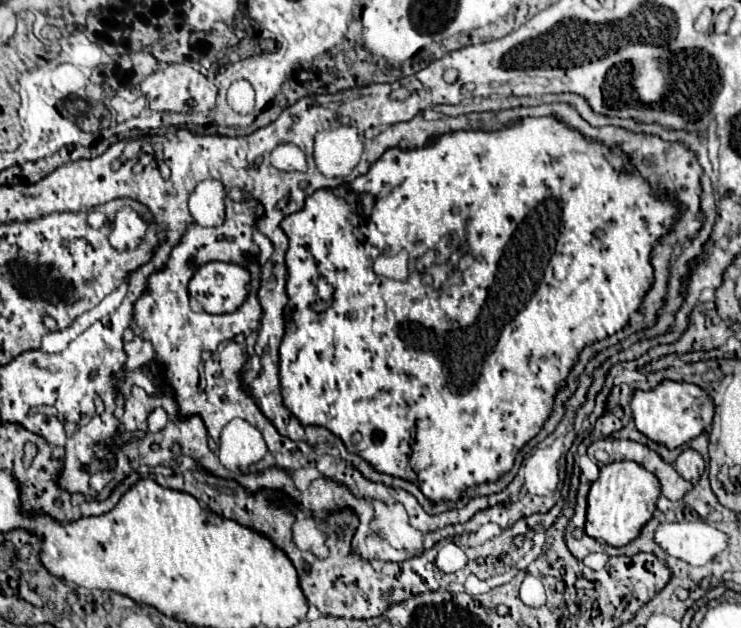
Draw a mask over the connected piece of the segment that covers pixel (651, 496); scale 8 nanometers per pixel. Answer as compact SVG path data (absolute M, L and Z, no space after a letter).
M630 460L606 464L600 468L598 480L592 482L588 492L586 510L586 534L604 540L610 546L624 546L634 540L640 528L652 518L656 510L656 498L660 496L658 478Z

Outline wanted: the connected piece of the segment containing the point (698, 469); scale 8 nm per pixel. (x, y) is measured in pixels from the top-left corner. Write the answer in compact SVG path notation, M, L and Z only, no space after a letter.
M686 448L686 450L676 458L674 468L678 470L678 474L680 474L682 478L692 480L692 478L700 478L700 476L702 476L706 464L704 464L702 456L700 456L696 450Z

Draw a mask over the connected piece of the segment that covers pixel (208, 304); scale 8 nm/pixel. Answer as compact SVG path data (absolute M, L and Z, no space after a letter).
M208 262L192 276L188 290L210 314L238 310L248 296L250 272L238 264Z

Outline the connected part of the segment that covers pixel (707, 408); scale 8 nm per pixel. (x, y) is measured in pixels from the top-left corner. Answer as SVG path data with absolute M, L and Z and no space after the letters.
M662 380L652 390L634 390L632 400L630 400L630 410L632 410L636 428L650 440L664 444L670 450L702 434L704 426L710 424L714 416L712 398L700 386L686 384L686 382L674 382L674 380Z

